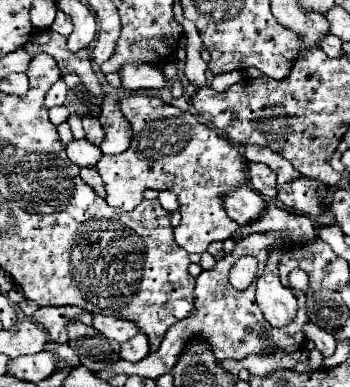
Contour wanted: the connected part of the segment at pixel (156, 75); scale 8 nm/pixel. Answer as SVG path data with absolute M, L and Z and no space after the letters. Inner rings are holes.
M127 62L121 66L121 82L127 90L139 88L165 88L167 80L157 66L145 66L143 62Z

